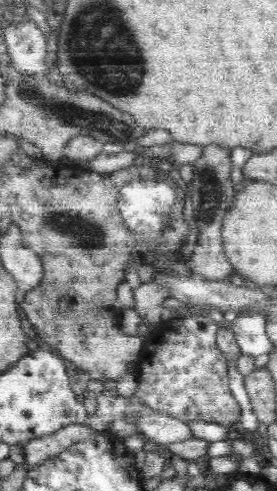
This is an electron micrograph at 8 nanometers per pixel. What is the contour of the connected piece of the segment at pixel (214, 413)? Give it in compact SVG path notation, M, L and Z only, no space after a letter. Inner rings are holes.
M200 313L193 314L190 317L169 314L162 319L155 330L146 335L142 354L136 362L138 385L136 393L131 397L154 411L163 412L185 422L214 422L229 429L237 430L241 409L230 391L227 360L218 350L219 325L220 323L212 317Z

